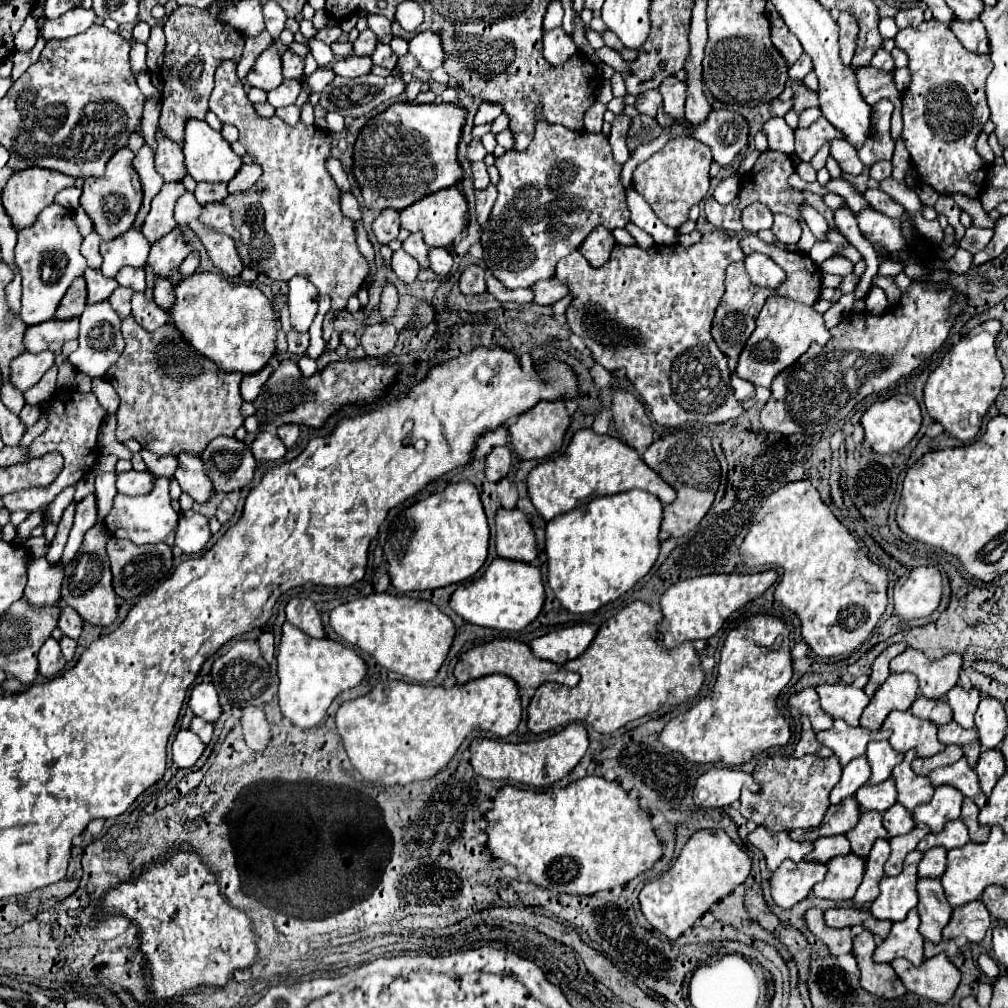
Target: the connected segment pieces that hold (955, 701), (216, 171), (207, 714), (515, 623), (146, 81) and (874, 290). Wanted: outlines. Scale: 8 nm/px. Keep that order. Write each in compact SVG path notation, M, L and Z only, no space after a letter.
M955 686L945 696L945 702L951 706L953 720L959 726L973 728L973 714L975 714L975 710L977 710L977 706L981 702L981 694L975 688L963 690L961 686Z
M203 120L185 124L183 156L187 174L197 182L229 182L241 166L241 158L231 150L229 142Z
M197 684L191 690L191 698L189 698L189 708L193 710L195 716L207 720L207 722L215 722L221 714L221 706L219 706L219 698L217 692L213 688L213 684Z
M495 558L479 580L469 586L459 586L451 594L449 606L469 624L497 630L523 630L529 622L537 618L543 608L543 600L545 590L541 570L535 564Z
M137 74L137 84L141 88L141 92L147 96L147 98L161 98L159 90L153 86L149 74Z
M871 286L867 296L865 296L865 306L871 314L883 314L889 306L889 302L885 298L885 292L879 286Z

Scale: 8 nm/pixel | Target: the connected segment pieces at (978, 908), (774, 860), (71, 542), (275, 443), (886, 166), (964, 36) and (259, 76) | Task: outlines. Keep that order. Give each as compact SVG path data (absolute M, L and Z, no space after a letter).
M975 900L959 910L953 910L949 924L943 928L943 940L953 940L957 936L965 936L969 942L981 942L987 928L991 924L989 912L983 902Z
M757 826L757 830L747 836L747 840L763 852L771 872L775 872L785 858L801 862L813 850L813 844L809 842L795 842L787 832L767 832L763 826Z
M89 494L85 496L79 504L77 504L77 512L75 512L75 522L65 546L65 552L61 556L61 560L57 562L57 566L67 566L71 562L71 558L79 552L79 548L83 546L83 538L85 532L95 524L97 520L97 510L95 510L95 496Z
M263 430L263 432L259 432L259 436L253 440L251 452L253 452L255 460L265 460L265 462L267 462L267 460L281 460L281 458L285 456L287 448L283 446L283 442L281 442L275 434Z
M877 162L871 166L871 178L883 180L891 176L891 162Z
M953 18L949 28L963 42L963 46L967 46L967 50L979 52L979 54L989 54L989 42L987 42L987 34L985 34L981 20L963 22L959 18Z
M271 44L265 52L261 52L255 66L247 74L247 82L253 88L261 88L261 90L273 90L283 82L281 58L275 44Z

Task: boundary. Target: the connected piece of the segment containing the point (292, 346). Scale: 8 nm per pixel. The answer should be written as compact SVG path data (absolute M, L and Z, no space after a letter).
M289 332L287 342L289 342L289 352L291 354L303 354L307 350L307 346L309 346L309 334Z

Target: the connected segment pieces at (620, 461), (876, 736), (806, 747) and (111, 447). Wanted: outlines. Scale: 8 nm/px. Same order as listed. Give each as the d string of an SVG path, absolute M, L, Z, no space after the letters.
M577 430L567 446L567 450L557 456L537 464L527 478L527 492L535 506L535 510L545 518L551 520L557 514L563 514L575 506L589 502L595 496L619 494L627 490L645 490L657 496L663 504L675 500L675 492L667 486L643 460L641 456L623 444L617 438L597 436L591 430Z
M835 720L829 730L823 730L817 734L817 740L831 748L833 754L839 758L841 766L851 762L857 756L865 754L865 748L873 740L887 740L891 736L891 730L867 730L867 728L851 728L843 720Z
M801 716L801 724L803 724L803 732L801 732L801 740L797 742L797 748L795 748L797 758L801 758L805 754L817 754L817 750L823 748L823 746L819 746L819 742L815 742L815 732L813 732L807 716Z
M115 414L107 416L103 426L101 426L101 434L99 434L99 442L97 448L101 454L113 454L119 459L131 460L132 452L123 446L117 438L115 438Z

